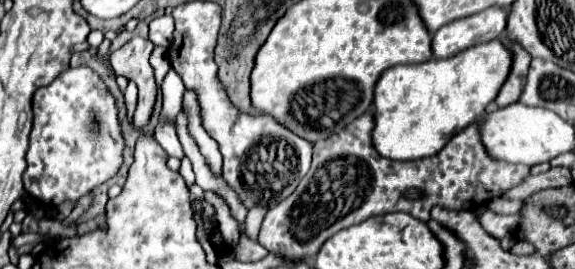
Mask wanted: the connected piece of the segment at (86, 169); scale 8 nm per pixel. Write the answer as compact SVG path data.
M69 67L47 87L39 87L33 95L33 129L27 151L27 169L23 173L25 191L37 201L57 207L65 201L79 201L95 187L107 183L123 165L125 139L121 133L121 109L105 81L91 67Z

